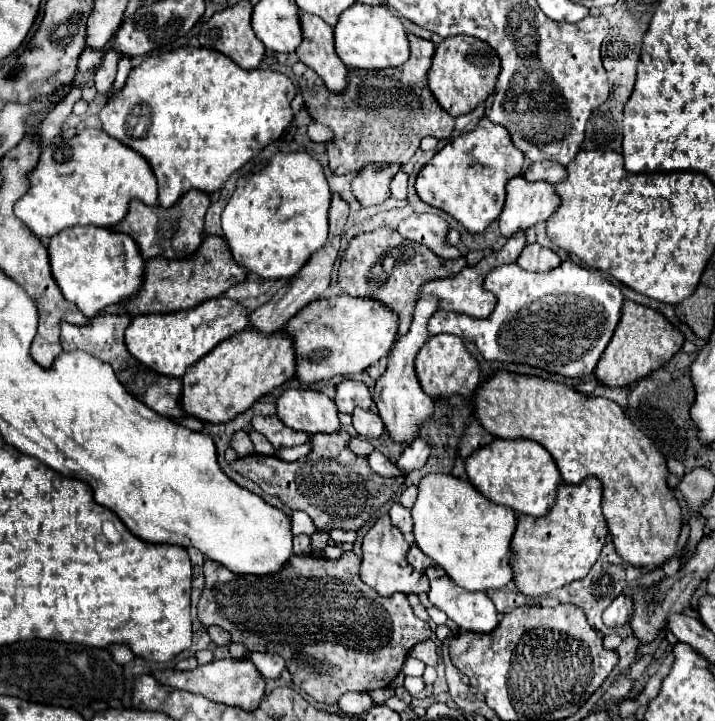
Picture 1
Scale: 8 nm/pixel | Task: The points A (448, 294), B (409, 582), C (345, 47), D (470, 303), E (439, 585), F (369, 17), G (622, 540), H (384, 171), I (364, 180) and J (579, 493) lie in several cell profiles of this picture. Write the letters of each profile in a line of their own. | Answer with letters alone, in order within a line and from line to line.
A D
B
C F
E
G
H I
J

